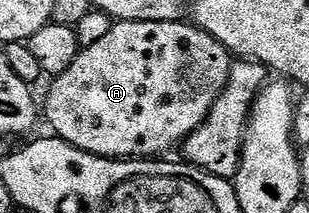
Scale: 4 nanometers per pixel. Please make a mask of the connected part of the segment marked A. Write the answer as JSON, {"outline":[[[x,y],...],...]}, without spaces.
{"outline":[[[187,21],[179,22],[163,22],[162,24],[142,24],[141,22],[113,22],[110,32],[106,32],[103,40],[97,40],[95,44],[83,47],[80,54],[74,60],[74,64],[70,64],[70,68],[66,68],[64,74],[55,75],[51,79],[52,87],[48,90],[48,99],[43,99],[42,114],[52,125],[51,133],[57,138],[66,140],[74,148],[85,150],[88,154],[98,154],[105,158],[118,158],[121,160],[152,160],[157,156],[164,156],[167,150],[179,147],[204,123],[206,116],[210,116],[210,110],[214,108],[214,104],[218,100],[218,96],[222,96],[222,92],[228,83],[228,77],[232,71],[234,58],[229,50],[222,44],[218,44],[218,40],[214,40],[214,36],[210,36],[205,30],[199,30],[194,24]]]}

